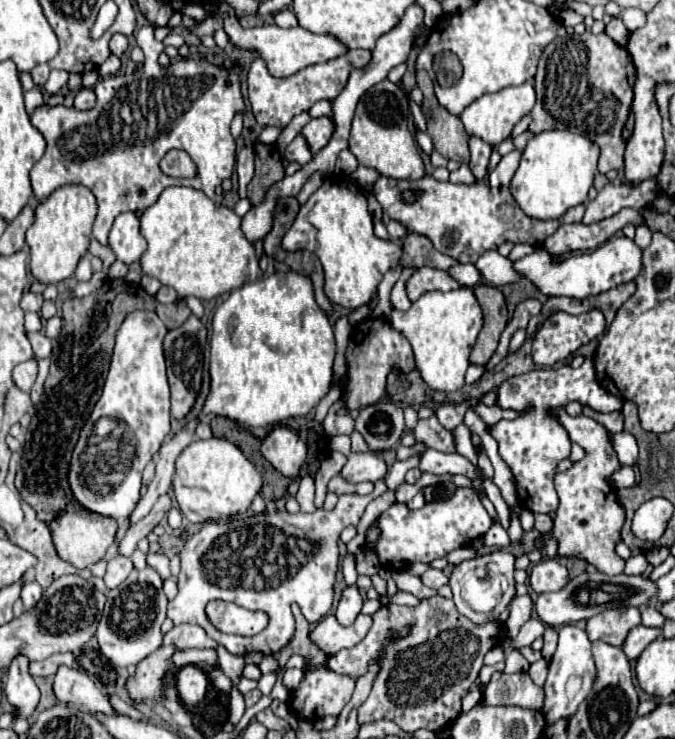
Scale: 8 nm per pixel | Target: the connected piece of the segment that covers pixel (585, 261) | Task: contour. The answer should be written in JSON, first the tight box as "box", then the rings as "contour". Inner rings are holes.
{"box":[515,236,641,298],"contour":[[[613,236],[599,248],[585,254],[573,254],[565,260],[553,258],[545,248],[535,248],[533,254],[517,260],[515,268],[545,296],[587,298],[607,292],[623,282],[631,282],[641,272],[641,248],[625,236]]]}

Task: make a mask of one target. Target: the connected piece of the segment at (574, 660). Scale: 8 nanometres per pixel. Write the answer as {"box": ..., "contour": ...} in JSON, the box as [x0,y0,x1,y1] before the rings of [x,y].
{"box":[543,624,595,722],"contour":[[[573,624],[561,626],[559,644],[551,658],[549,676],[543,686],[543,690],[545,690],[545,704],[543,704],[545,720],[547,722],[559,720],[559,718],[569,720],[573,716],[573,712],[577,710],[577,704],[581,704],[581,700],[585,700],[585,696],[589,694],[589,688],[593,688],[593,676],[595,676],[595,664],[593,664],[593,656],[591,656],[591,640],[587,638],[585,630],[581,630]]]}

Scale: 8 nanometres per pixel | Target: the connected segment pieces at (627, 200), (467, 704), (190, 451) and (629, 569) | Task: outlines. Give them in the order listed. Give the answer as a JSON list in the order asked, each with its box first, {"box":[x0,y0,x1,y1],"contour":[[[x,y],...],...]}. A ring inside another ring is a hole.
[{"box":[583,178,659,224],"contour":[[[657,178],[643,180],[639,186],[631,186],[623,182],[609,182],[603,190],[599,190],[597,198],[587,204],[583,224],[601,222],[603,218],[613,216],[623,208],[641,210],[643,206],[649,206],[657,194],[659,194]]]},{"box":[463,684,485,712],"contour":[[[479,684],[475,690],[471,690],[471,692],[469,692],[469,694],[463,698],[463,712],[469,712],[469,710],[471,710],[471,708],[473,708],[473,706],[475,706],[479,700],[481,700],[483,690],[485,690],[485,688]]]},{"box":[173,438,261,522],"contour":[[[209,438],[191,442],[177,458],[173,490],[179,510],[191,522],[225,520],[235,514],[245,514],[251,500],[261,490],[261,476],[245,454],[225,438]]]},{"box":[625,554,647,574],"contour":[[[637,554],[637,556],[631,556],[627,560],[627,566],[625,566],[625,574],[643,574],[647,568],[647,560],[643,554]]]}]

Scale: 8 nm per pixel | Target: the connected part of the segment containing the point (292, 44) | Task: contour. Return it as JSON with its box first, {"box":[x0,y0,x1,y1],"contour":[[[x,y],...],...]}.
{"box":[225,16,347,76],"contour":[[[227,16],[225,18],[225,32],[231,38],[233,44],[237,44],[239,48],[251,48],[257,50],[261,54],[261,58],[267,62],[267,68],[273,76],[291,76],[293,72],[311,66],[311,64],[319,64],[319,62],[329,62],[333,58],[339,58],[343,54],[347,54],[347,46],[333,34],[313,34],[301,26],[295,28],[279,28],[275,24],[271,26],[263,26],[263,28],[249,28],[243,30],[239,26],[239,20],[235,16]]]}

